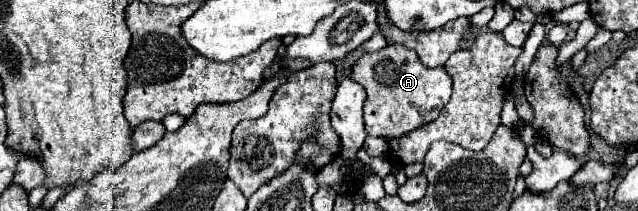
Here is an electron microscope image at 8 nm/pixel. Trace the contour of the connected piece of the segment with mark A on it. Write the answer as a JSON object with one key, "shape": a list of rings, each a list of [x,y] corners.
{"shape":[[[389,44],[379,52],[363,54],[351,68],[351,78],[367,92],[365,130],[379,138],[399,138],[435,120],[451,96],[451,78],[445,68],[423,66],[417,52],[403,44]]]}

